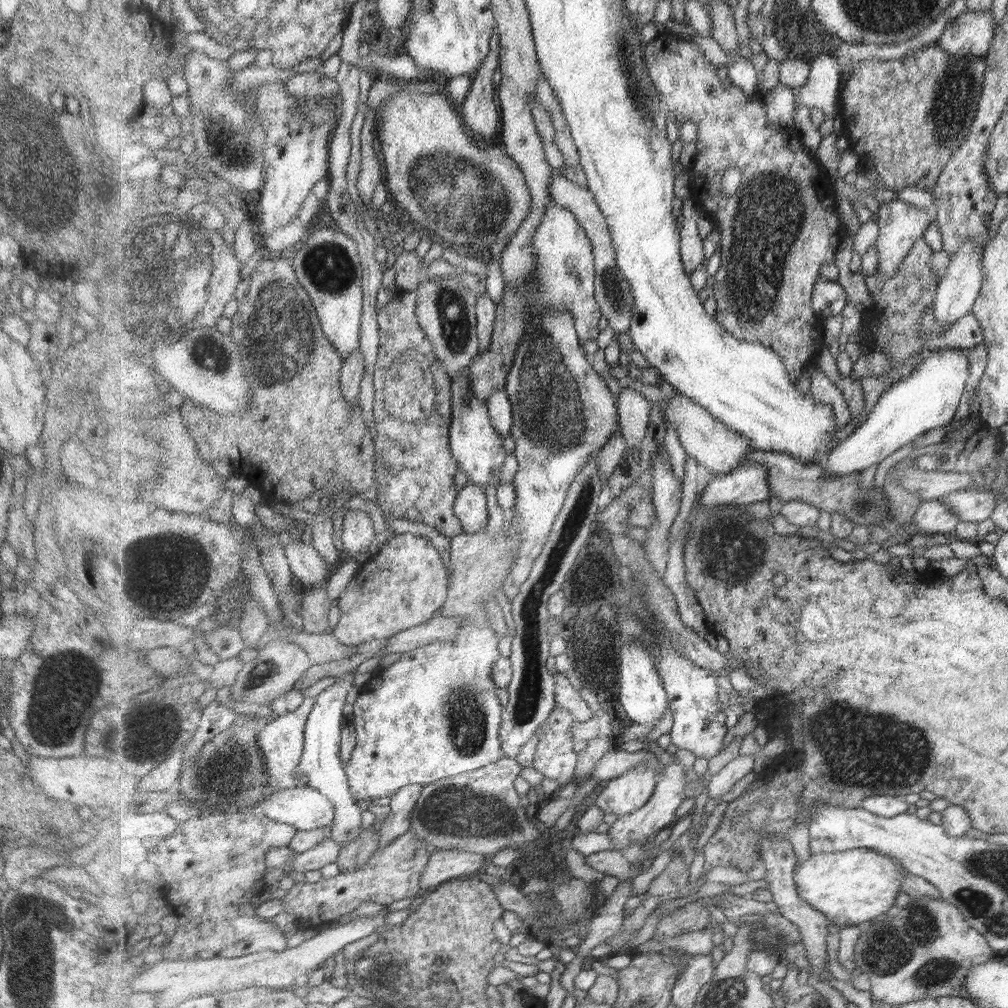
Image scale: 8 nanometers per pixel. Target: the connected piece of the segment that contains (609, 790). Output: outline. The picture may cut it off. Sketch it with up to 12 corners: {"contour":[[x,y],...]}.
{"contour":[[643,763],[609,782],[596,806],[618,818],[651,801],[657,771]]}

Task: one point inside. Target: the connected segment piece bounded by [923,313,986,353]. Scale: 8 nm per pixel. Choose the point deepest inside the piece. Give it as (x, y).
(967, 333)

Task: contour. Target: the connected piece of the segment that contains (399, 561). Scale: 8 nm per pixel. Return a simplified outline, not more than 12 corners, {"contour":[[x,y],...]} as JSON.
{"contour":[[393,535],[340,593],[359,648],[437,616],[450,578],[429,538]]}

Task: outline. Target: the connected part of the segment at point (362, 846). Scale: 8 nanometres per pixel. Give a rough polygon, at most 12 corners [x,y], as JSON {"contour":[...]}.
{"contour":[[363,829],[341,849],[340,872],[365,866],[380,847],[378,831]]}

